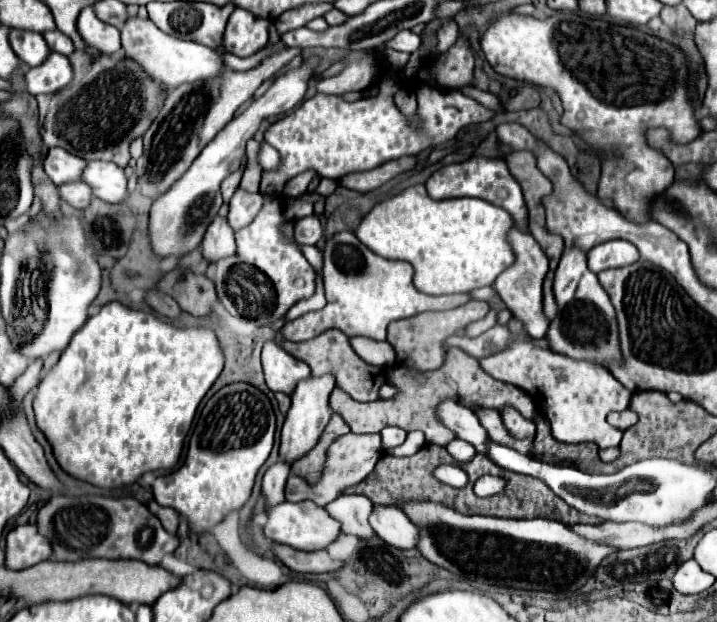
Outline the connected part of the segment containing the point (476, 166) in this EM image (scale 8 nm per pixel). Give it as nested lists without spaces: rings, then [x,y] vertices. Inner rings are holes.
[[[474,156],[462,164],[450,164],[444,166],[440,170],[436,170],[428,182],[426,182],[428,194],[434,200],[446,200],[446,198],[456,198],[456,196],[474,196],[474,198],[482,198],[488,200],[496,206],[502,206],[504,210],[508,210],[516,222],[516,228],[520,228],[522,232],[528,232],[528,210],[522,198],[522,190],[520,184],[514,180],[514,176],[508,172],[508,166],[502,158],[482,158],[482,156]]]

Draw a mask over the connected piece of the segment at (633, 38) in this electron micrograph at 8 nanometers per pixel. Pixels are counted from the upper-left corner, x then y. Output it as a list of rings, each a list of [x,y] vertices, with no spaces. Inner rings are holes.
[[[556,12],[546,20],[504,14],[488,26],[480,38],[480,46],[486,60],[498,74],[556,90],[564,106],[562,124],[582,136],[590,146],[604,152],[602,178],[598,186],[600,200],[610,198],[614,206],[630,220],[644,222],[650,218],[646,206],[650,208],[650,198],[672,184],[674,166],[662,150],[648,144],[646,132],[650,128],[664,128],[670,132],[670,140],[674,144],[688,144],[700,134],[694,110],[686,98],[684,54],[668,42],[658,40],[638,28],[616,26],[602,18],[590,18],[576,12]]]

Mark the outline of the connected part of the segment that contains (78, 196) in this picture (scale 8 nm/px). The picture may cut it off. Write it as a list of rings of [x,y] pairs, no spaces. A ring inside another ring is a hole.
[[[82,180],[62,184],[62,186],[60,186],[60,194],[62,194],[62,198],[64,198],[70,206],[74,206],[74,208],[78,208],[78,210],[84,210],[86,206],[90,206],[90,202],[92,202],[92,198],[94,198],[90,186],[86,186],[86,182],[82,182]]]

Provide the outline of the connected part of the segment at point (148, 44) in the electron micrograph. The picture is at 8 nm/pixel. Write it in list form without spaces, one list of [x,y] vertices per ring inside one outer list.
[[[130,18],[130,22],[124,24],[120,34],[122,34],[122,50],[126,52],[126,56],[132,56],[166,90],[178,88],[186,82],[210,80],[214,76],[222,74],[222,70],[224,70],[224,60],[222,60],[220,52],[216,52],[208,46],[202,46],[198,42],[168,36],[152,20]]]

